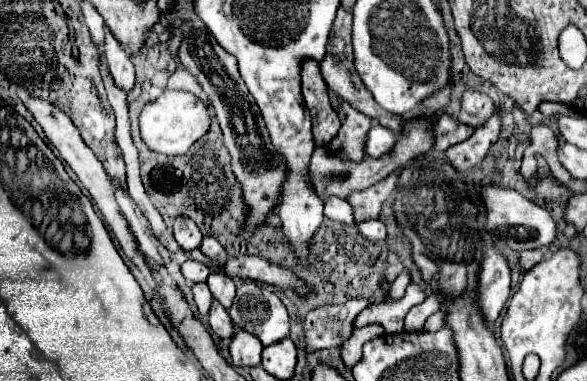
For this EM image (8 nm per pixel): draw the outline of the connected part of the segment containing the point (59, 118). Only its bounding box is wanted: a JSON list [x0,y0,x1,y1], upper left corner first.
[25,97,141,260]

